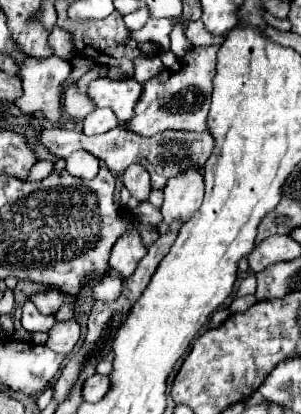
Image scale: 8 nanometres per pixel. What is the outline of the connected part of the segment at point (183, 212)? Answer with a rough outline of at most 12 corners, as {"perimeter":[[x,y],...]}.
{"perimeter":[[201,168],[167,180],[163,224],[187,222],[203,202]]}

